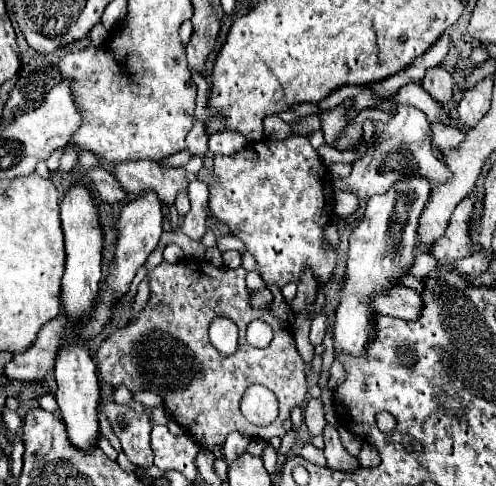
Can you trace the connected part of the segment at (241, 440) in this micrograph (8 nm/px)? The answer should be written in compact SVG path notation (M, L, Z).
M238 432L230 433L223 445L226 463L230 465L232 461L245 453L250 441L251 438L241 435Z

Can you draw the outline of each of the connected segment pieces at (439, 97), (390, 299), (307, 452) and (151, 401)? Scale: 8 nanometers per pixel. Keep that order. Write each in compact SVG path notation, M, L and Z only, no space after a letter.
M434 66L428 70L428 74L422 80L424 90L440 104L448 104L452 100L454 84L450 80L450 72L444 66Z
M394 286L386 292L374 294L370 306L378 314L388 314L402 320L414 320L422 310L422 298L418 292L406 286Z
M306 444L302 450L300 450L300 456L304 456L308 462L312 464L318 464L318 466L326 466L326 458L322 454L322 450L318 450L316 446L312 444Z
M138 392L134 394L134 398L138 402L142 402L144 406L150 406L150 408L164 408L162 406L162 398L158 394L152 394L152 392Z

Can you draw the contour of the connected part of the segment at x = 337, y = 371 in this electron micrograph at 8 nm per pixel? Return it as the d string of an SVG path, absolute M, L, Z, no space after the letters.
M334 360L332 368L330 368L330 382L328 386L330 388L338 388L342 384L342 378L344 378L344 370L342 370L342 364L338 360Z

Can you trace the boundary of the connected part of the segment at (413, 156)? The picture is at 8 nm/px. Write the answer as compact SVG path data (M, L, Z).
M400 104L400 108L396 110L396 114L390 122L386 122L386 124L376 122L374 126L376 126L376 138L378 140L360 160L354 162L352 174L348 178L334 180L334 184L332 184L334 190L354 194L360 200L360 204L364 206L370 196L386 192L394 182L402 180L404 176L422 174L422 176L430 178L432 184L442 184L450 178L450 172L446 172L444 162L436 160L432 154L430 122L422 110L408 106L408 104Z

